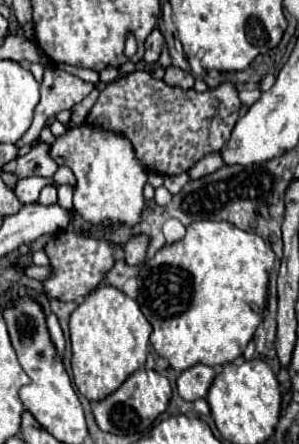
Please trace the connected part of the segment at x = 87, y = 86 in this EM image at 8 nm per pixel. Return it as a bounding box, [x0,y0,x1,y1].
[18,66,94,146]

